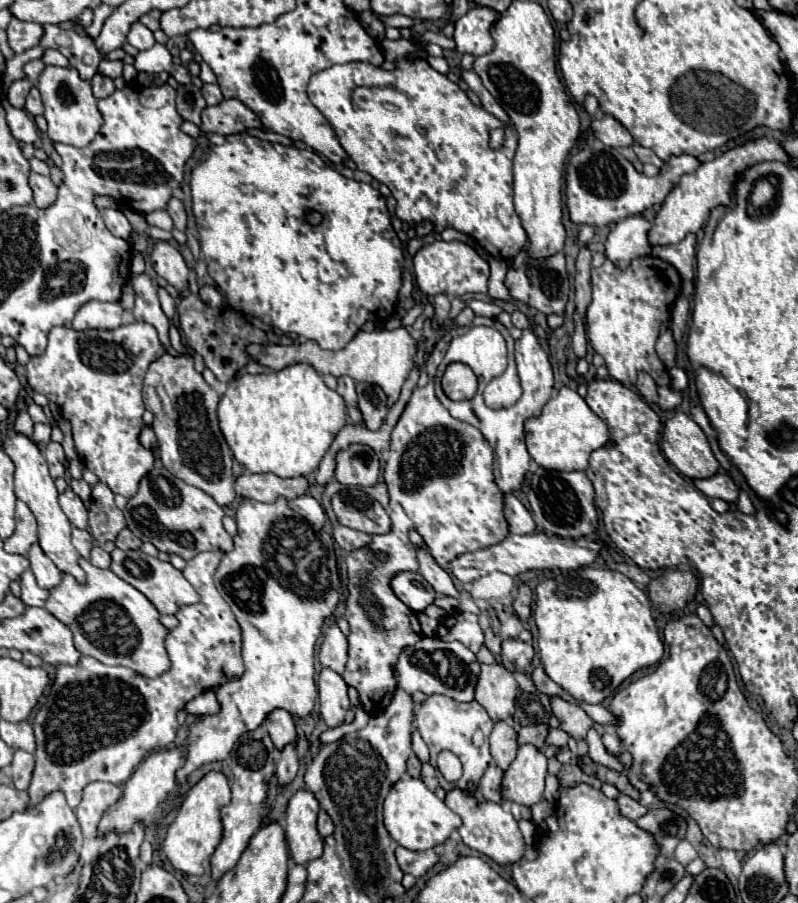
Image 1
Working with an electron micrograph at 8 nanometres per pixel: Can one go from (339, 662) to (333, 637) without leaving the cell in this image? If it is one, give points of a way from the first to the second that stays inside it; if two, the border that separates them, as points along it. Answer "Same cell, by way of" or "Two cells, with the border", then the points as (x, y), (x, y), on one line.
Same cell, by way of (338, 650)

